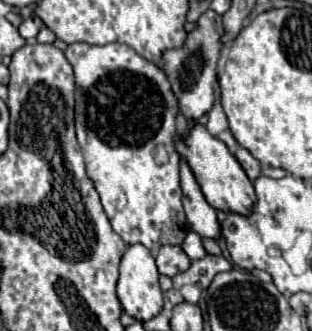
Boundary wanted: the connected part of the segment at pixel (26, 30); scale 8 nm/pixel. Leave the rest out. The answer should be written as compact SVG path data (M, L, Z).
M30 17L30 19L26 19L20 27L18 27L18 31L20 31L20 35L26 39L26 41L34 41L36 37L38 37L38 33L40 33L40 29L42 29L42 19L40 17Z

